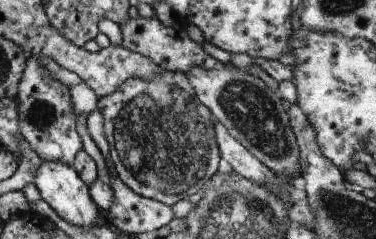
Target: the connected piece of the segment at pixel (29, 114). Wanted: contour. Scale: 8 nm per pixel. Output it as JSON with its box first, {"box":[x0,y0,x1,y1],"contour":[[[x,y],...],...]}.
{"box":[17,55,83,166],"contour":[[[33,55],[27,56],[24,76],[17,88],[17,100],[19,130],[33,151],[42,160],[59,160],[73,166],[77,152],[83,149],[83,142],[76,132],[76,116],[70,90],[53,78]]]}

